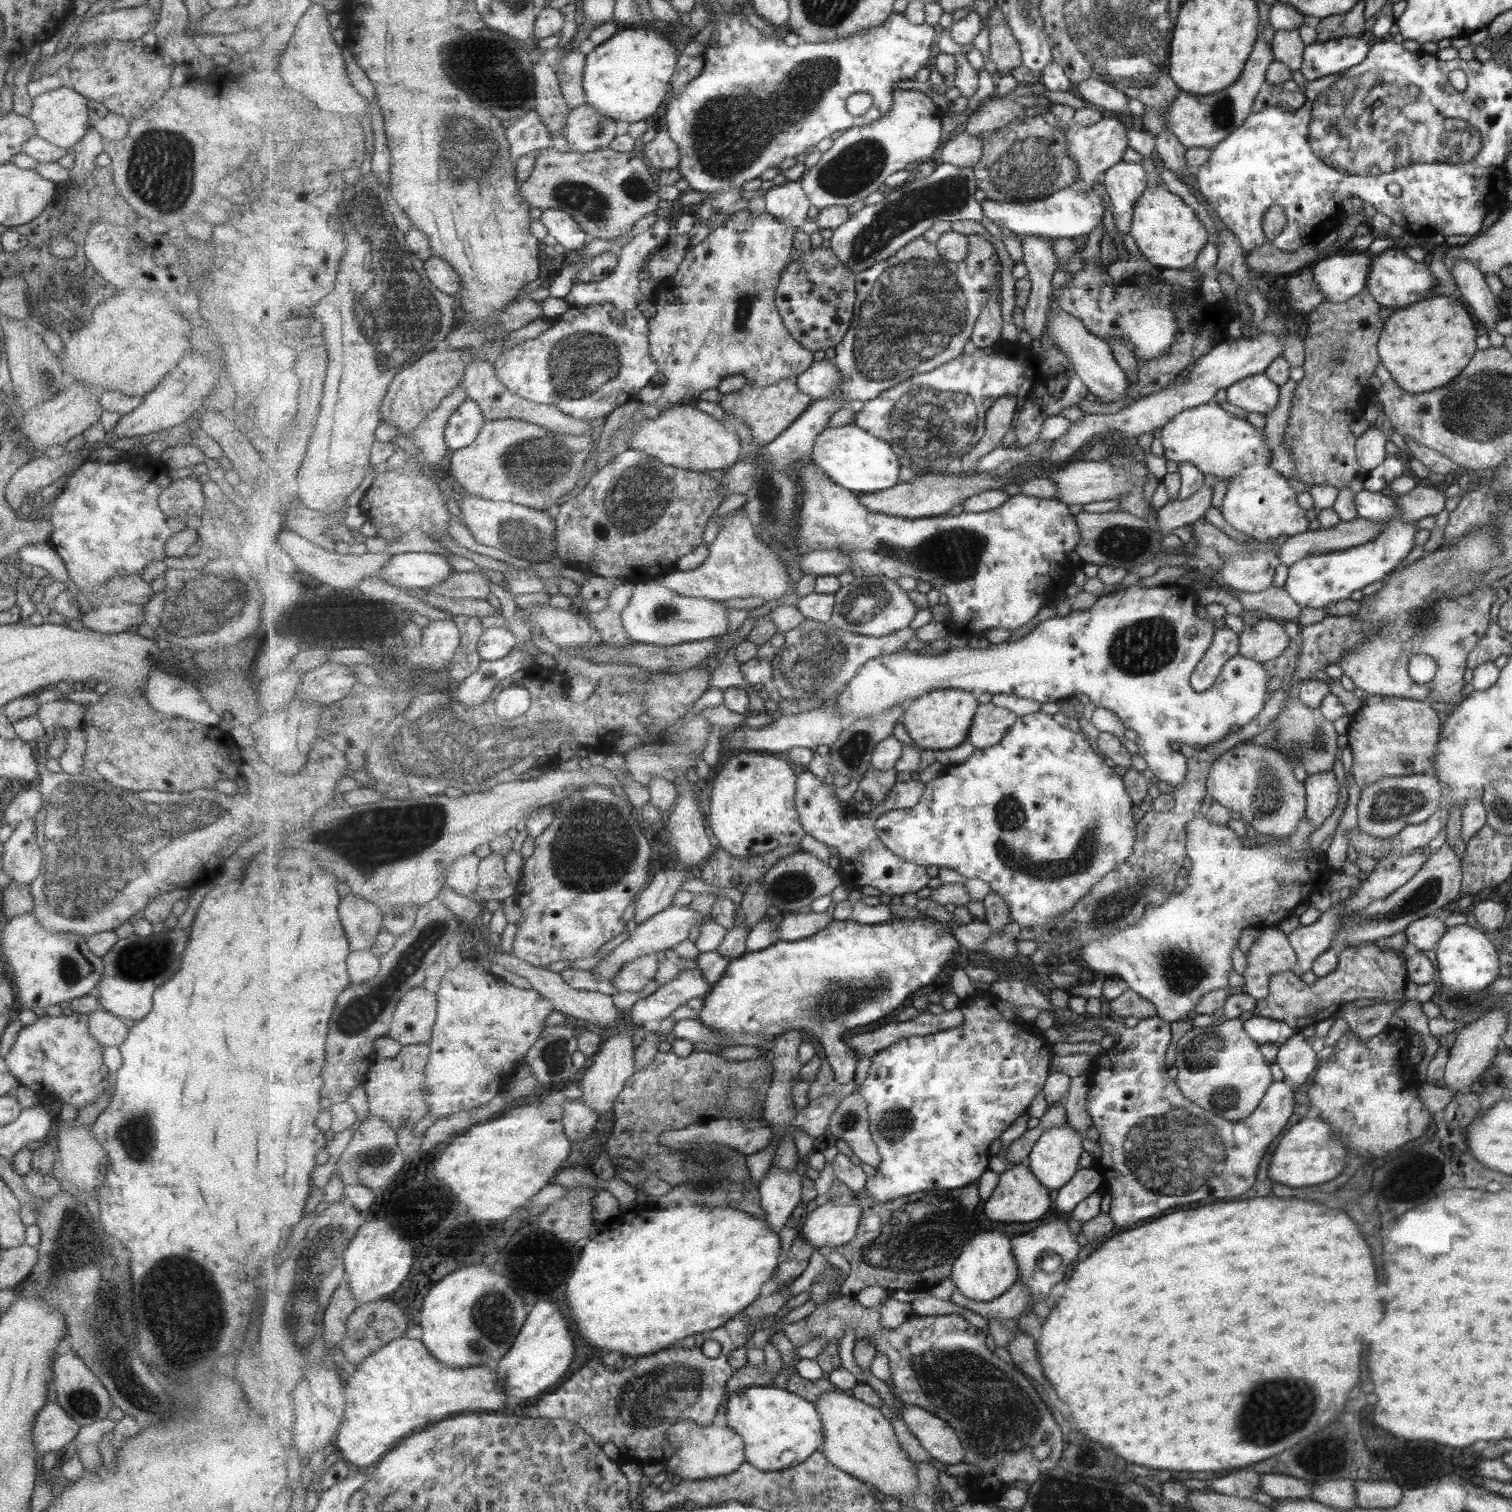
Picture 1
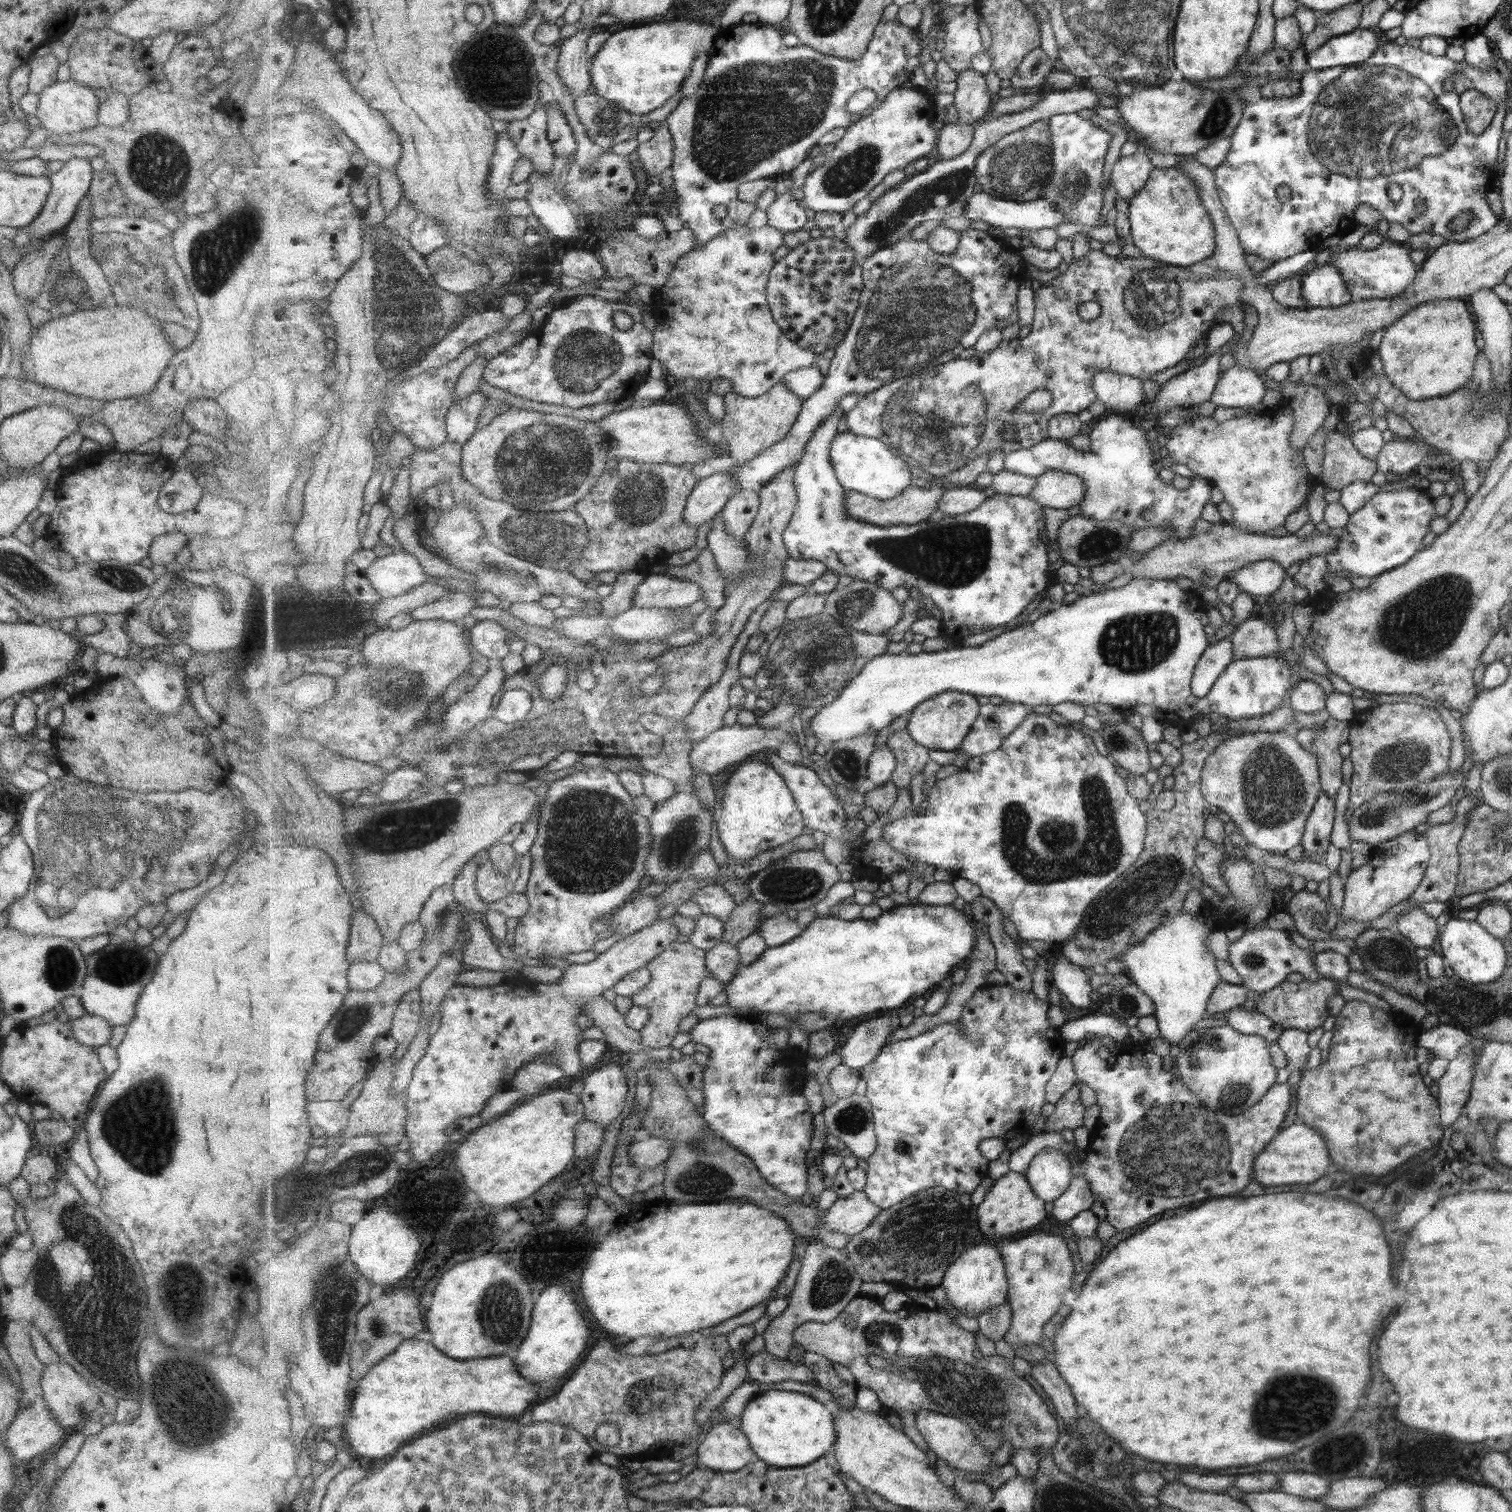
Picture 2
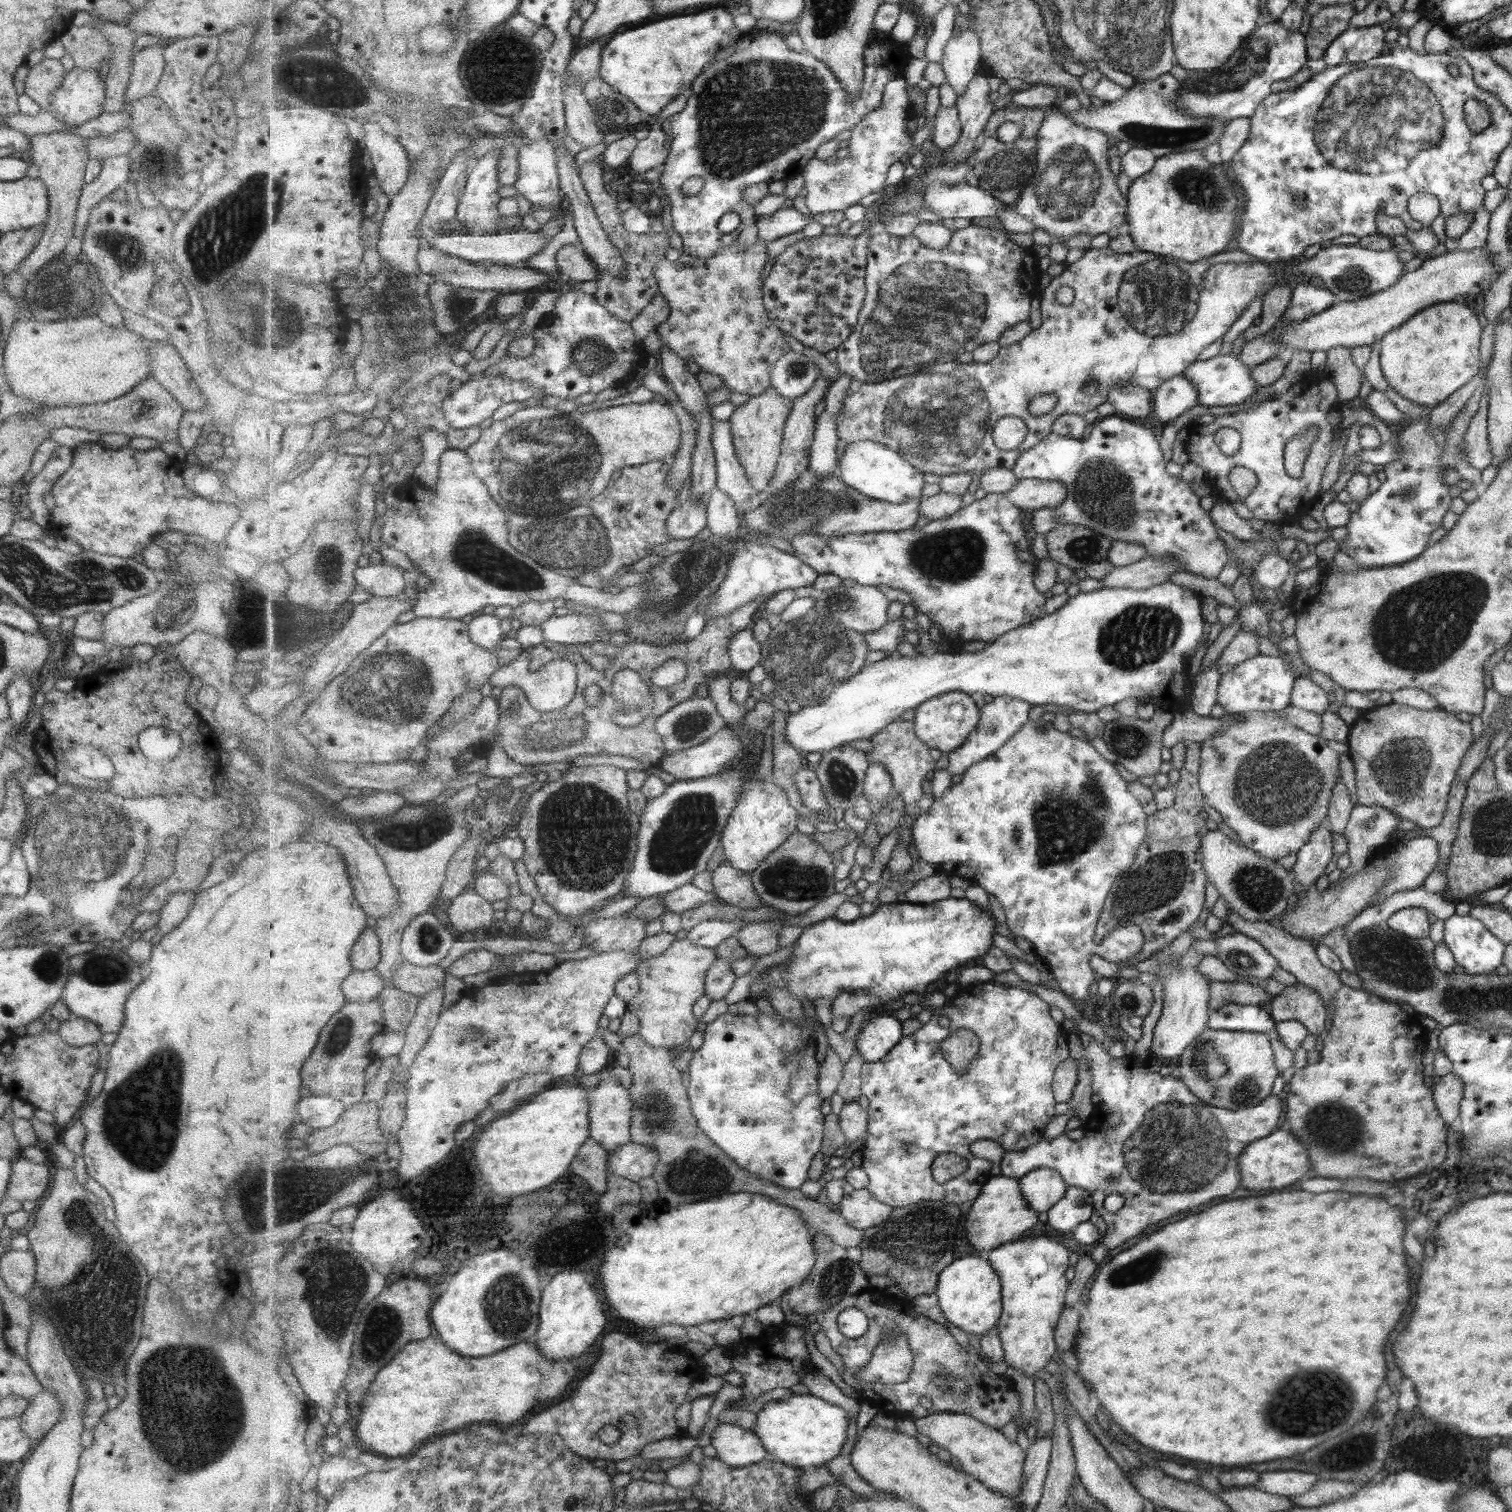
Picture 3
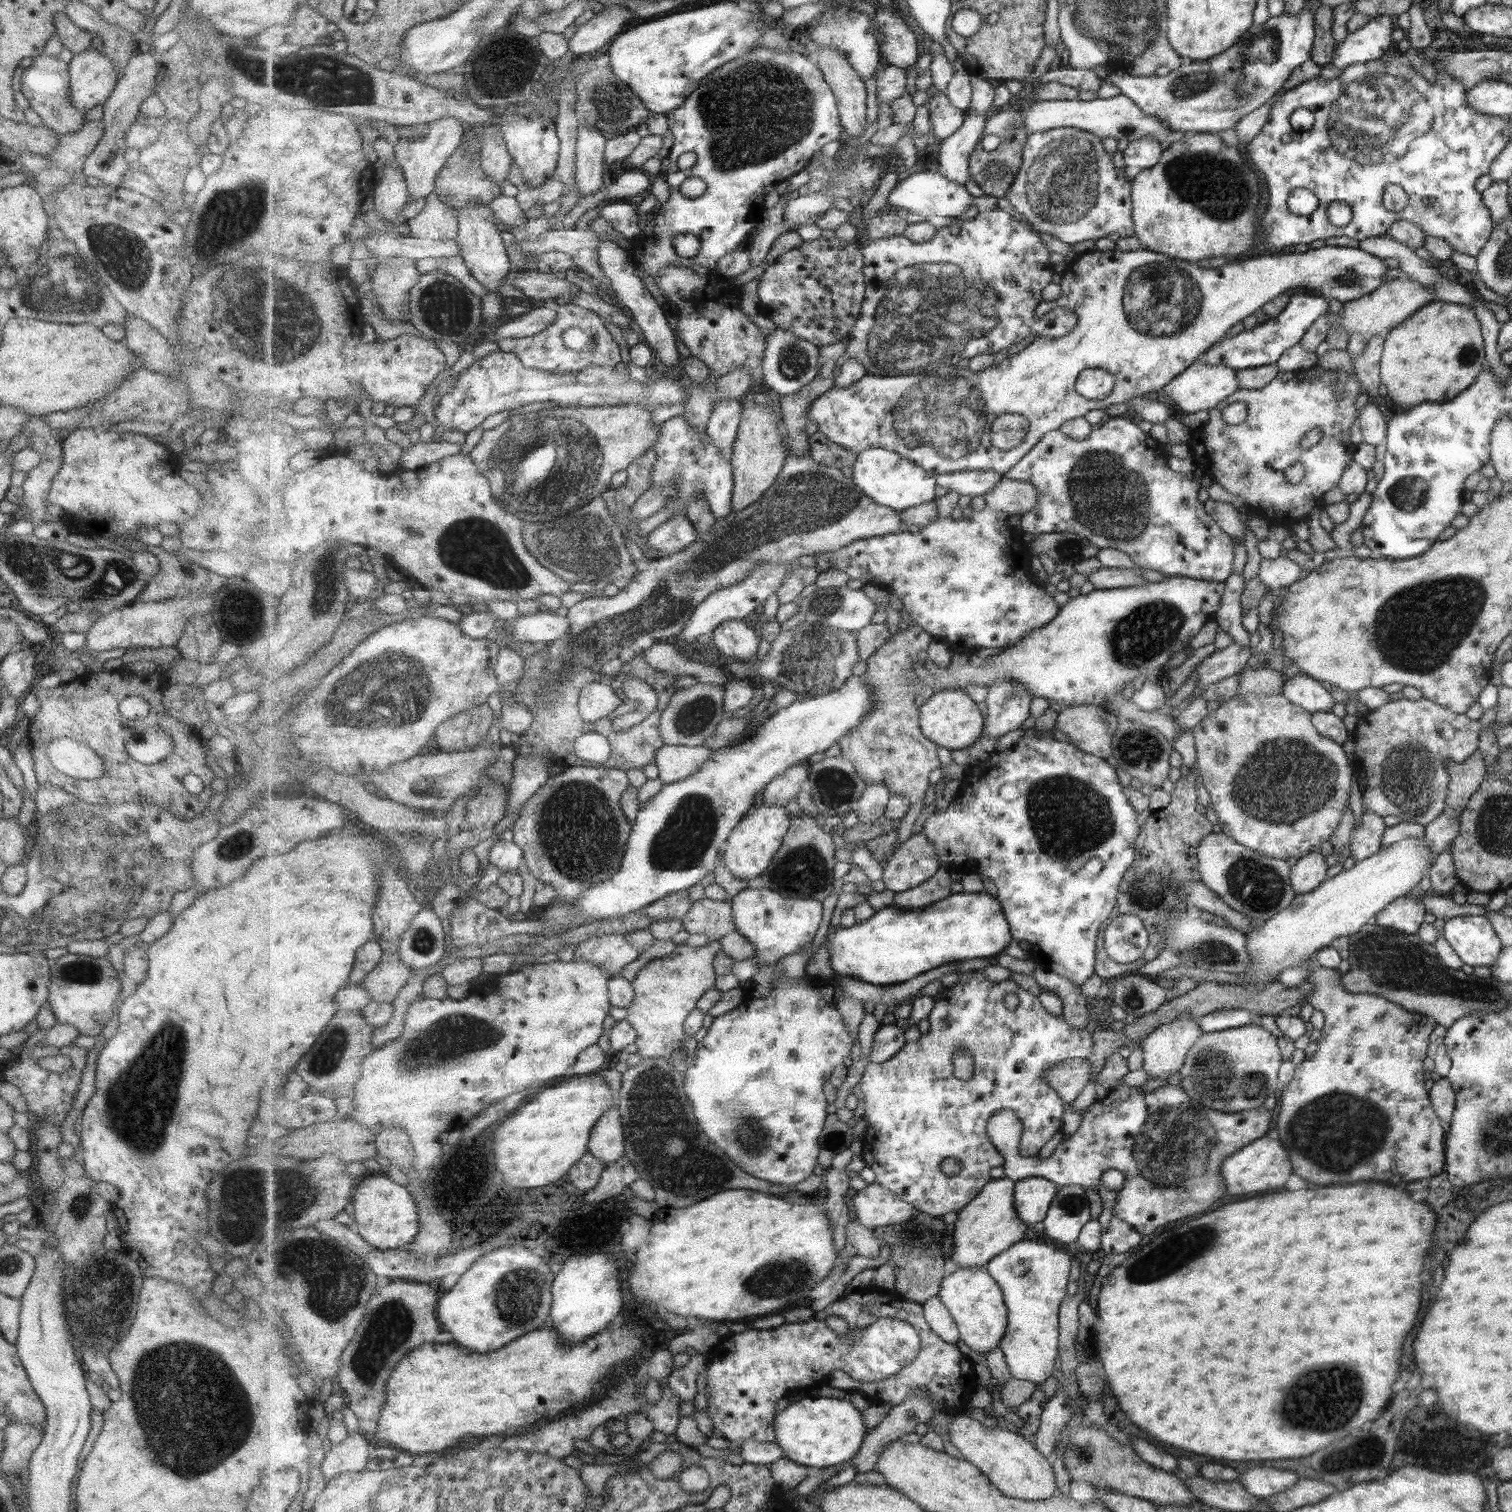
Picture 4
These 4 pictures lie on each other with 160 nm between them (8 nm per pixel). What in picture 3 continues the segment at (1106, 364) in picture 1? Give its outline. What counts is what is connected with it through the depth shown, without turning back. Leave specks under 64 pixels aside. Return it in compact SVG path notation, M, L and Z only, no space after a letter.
M1130 384L1112 388L1108 394L1107 401L1114 406L1116 413L1120 413L1125 417L1150 417L1150 411L1153 410L1149 391Z

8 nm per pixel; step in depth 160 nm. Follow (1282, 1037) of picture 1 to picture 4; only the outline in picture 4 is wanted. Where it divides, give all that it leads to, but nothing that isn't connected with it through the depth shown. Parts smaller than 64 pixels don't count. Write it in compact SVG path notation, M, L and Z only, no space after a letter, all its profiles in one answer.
M1221 1009L1204 1014L1196 1022L1202 1034L1219 1033L1223 1030L1249 1026L1253 1022L1253 1016L1248 1010Z

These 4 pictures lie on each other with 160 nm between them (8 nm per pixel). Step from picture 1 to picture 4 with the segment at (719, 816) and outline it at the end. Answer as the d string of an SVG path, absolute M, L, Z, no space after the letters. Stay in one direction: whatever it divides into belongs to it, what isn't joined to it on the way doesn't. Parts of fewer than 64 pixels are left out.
M763 803L757 808L753 807L728 838L724 864L737 878L755 882L757 878L765 874L777 852L784 845L784 838L791 829L792 819L783 806L771 808Z

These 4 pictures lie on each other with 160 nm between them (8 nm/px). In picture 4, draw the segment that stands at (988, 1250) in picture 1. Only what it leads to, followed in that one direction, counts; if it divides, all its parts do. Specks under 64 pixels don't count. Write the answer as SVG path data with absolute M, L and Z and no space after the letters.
M955 1268L942 1282L938 1298L953 1315L965 1350L987 1357L1000 1348L1008 1333L1009 1310L1005 1306L1004 1291L986 1268Z

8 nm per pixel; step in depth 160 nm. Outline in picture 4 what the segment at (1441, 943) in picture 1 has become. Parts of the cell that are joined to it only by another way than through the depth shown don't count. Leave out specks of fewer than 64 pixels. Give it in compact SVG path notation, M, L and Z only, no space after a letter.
M1483 915L1458 916L1443 923L1443 938L1467 966L1495 964L1501 945L1492 923Z

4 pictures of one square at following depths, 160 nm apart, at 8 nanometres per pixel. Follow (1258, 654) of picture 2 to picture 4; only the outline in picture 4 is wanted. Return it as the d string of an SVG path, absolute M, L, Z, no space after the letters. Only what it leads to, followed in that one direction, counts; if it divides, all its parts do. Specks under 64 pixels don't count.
M1233 643L1223 649L1215 649L1198 662L1191 672L1197 677L1194 694L1200 694L1216 681L1238 674L1250 657L1249 649L1248 646Z

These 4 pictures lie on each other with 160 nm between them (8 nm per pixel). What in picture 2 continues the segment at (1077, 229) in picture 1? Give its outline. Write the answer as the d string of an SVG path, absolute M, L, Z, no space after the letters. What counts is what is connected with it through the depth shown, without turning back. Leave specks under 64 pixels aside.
M984 190L969 198L963 216L982 220L992 227L1024 228L1030 231L1055 228L1062 222L1068 222L1069 218L1043 198L1030 202L1007 201L994 198Z

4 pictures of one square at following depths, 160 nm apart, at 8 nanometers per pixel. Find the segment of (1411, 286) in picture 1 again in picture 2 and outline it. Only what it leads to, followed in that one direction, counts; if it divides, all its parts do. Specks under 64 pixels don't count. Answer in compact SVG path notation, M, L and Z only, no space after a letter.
M1382 241L1373 250L1355 246L1340 246L1330 254L1330 264L1339 273L1351 300L1389 299L1398 297L1416 276L1417 265L1409 259L1409 247L1395 242Z

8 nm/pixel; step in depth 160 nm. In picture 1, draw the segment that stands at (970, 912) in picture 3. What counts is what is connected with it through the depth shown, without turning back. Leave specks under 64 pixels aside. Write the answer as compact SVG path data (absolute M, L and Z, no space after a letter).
M921 915L915 918L897 918L891 919L889 922L884 922L883 924L868 925L850 920L834 920L825 930L813 934L809 938L795 942L780 940L765 950L745 953L743 956L731 960L725 976L715 985L713 994L707 998L707 1006L701 1012L701 1020L703 1020L705 1026L709 1026L711 1030L721 1032L725 1036L726 1046L757 1046L757 1044L765 1044L765 1041L776 1041L783 1034L791 1032L791 1030L801 1031L803 1034L806 1033L821 1044L825 1051L825 1060L830 1062L833 1070L836 1072L835 1080L839 1084L851 1084L855 1080L855 1072L857 1072L859 1060L855 1060L855 1058L837 1058L837 1042L843 1040L843 1032L859 1026L867 1026L867 1024L881 1020L883 1016L887 1016L893 1010L897 1010L899 1006L903 1006L905 1004L905 998L909 998L913 992L917 992L917 990L927 988L929 984L933 984L939 978L939 974L943 972L943 966L949 962L950 958L955 958L957 952L959 952L959 948L961 948L956 934L953 933L953 928L954 925L950 921L942 922L933 917L923 917Z

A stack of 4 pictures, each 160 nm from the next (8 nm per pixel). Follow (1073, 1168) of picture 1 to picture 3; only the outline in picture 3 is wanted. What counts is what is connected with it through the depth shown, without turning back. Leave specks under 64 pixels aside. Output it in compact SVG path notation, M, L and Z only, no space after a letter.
M1045 1167L1025 1175L1019 1181L1025 1200L1035 1212L1048 1213L1068 1189L1061 1173Z

